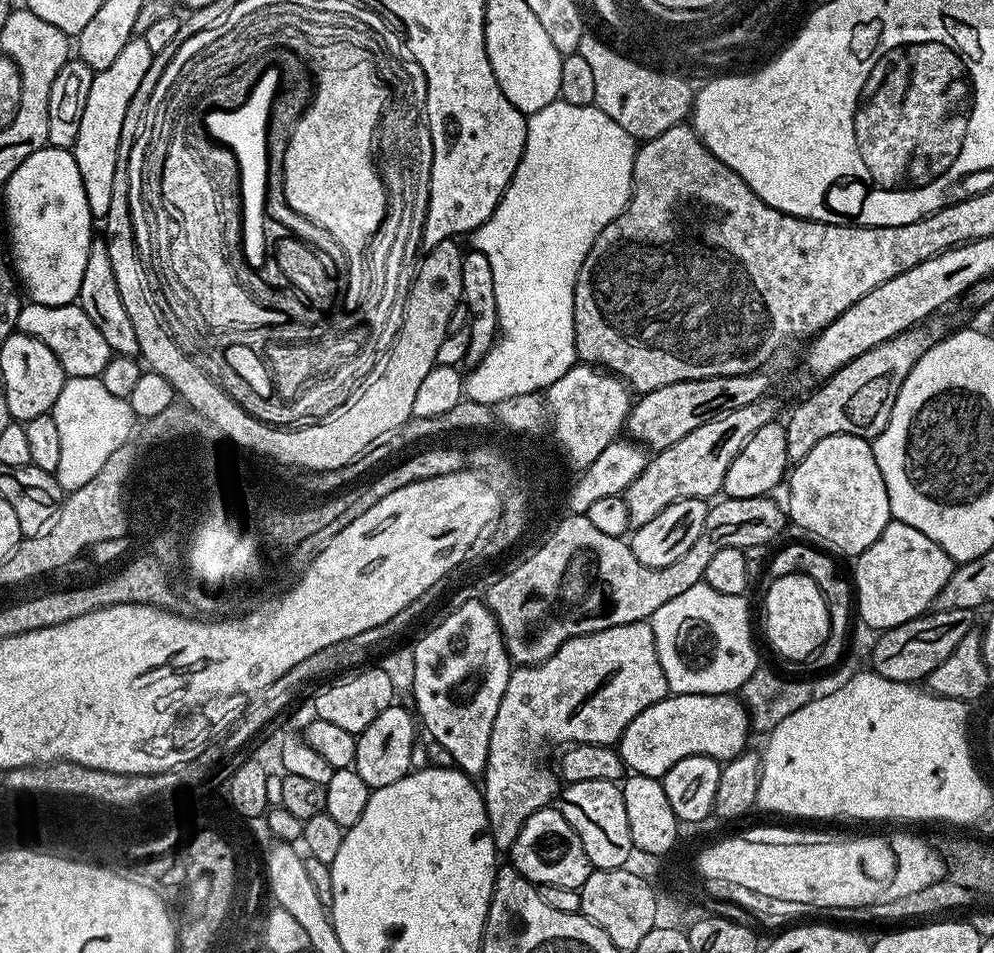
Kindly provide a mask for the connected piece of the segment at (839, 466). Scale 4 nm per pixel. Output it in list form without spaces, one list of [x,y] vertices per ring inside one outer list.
[[[834,434],[830,438],[822,438],[822,442],[818,442],[818,446],[810,450],[810,454],[806,454],[806,458],[795,461],[787,477],[786,488],[787,484],[787,519],[791,523],[793,520],[802,531],[825,540],[829,544],[827,545],[829,549],[837,548],[838,551],[845,552],[849,558],[855,558],[865,552],[892,519],[890,498],[886,494],[886,482],[882,482],[882,470],[878,470],[878,462],[872,453],[872,445],[865,437]]]

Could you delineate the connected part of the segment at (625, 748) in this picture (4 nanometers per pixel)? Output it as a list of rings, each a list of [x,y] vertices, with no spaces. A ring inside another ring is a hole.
[[[669,694],[654,702],[626,730],[618,741],[625,769],[637,776],[663,778],[682,758],[709,756],[727,762],[749,747],[750,725],[744,701],[732,694]]]

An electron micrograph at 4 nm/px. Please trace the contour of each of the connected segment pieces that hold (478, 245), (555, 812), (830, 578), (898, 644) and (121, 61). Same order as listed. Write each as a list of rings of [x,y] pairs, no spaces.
[[[557,99],[550,106],[542,110],[531,113],[527,117],[528,133],[526,134],[526,146],[518,166],[514,170],[514,178],[508,183],[508,189],[505,190],[503,198],[498,202],[498,206],[490,214],[489,218],[480,228],[471,233],[471,247],[475,251],[486,254],[486,259],[490,261],[490,270],[494,270],[494,298],[498,302],[498,342],[492,345],[492,348],[475,365],[476,369],[472,373],[464,376],[464,394],[467,399],[475,403],[482,403],[489,406],[495,406],[500,400],[512,398],[515,395],[543,393],[566,370],[570,370],[577,363],[576,343],[574,342],[574,286],[578,274],[582,270],[582,262],[586,262],[586,254],[594,246],[598,234],[610,226],[618,214],[628,205],[628,200],[632,197],[632,171],[636,161],[636,150],[638,141],[622,130],[609,115],[604,114],[602,110],[596,108],[594,104],[586,106],[570,106],[570,102]]]
[[[549,806],[530,814],[518,834],[518,838],[510,849],[511,867],[519,870],[527,880],[537,886],[562,886],[579,890],[586,878],[594,871],[586,858],[586,850],[582,850],[582,842],[578,834],[566,822],[559,807]]]
[[[788,544],[780,548],[772,556],[768,564],[769,577],[785,576],[800,572],[803,576],[809,576],[818,586],[818,590],[824,595],[824,601],[828,607],[828,636],[824,639],[824,645],[819,648],[815,656],[811,657],[810,665],[816,672],[824,672],[832,668],[840,660],[844,652],[844,643],[848,640],[848,623],[854,620],[854,588],[846,577],[840,573],[840,568],[827,556],[827,551],[819,552],[808,544]]]
[[[932,610],[902,626],[883,629],[872,648],[871,671],[877,672],[882,678],[890,678],[890,682],[916,684],[927,681],[928,675],[938,670],[938,666],[942,666],[950,654],[954,654],[954,646],[958,646],[958,642],[962,642],[962,638],[973,631],[972,618],[973,610]]]
[[[133,36],[122,46],[118,58],[106,66],[106,70],[95,73],[90,86],[90,95],[86,97],[86,110],[82,110],[82,126],[78,126],[76,144],[70,149],[78,162],[78,174],[82,174],[82,190],[86,190],[86,202],[90,206],[93,218],[102,218],[110,210],[110,197],[114,191],[114,165],[118,162],[118,138],[122,135],[122,122],[126,118],[126,106],[130,106],[130,98],[134,98],[134,90],[142,83],[146,70],[150,70],[153,54],[144,41],[143,36]]]

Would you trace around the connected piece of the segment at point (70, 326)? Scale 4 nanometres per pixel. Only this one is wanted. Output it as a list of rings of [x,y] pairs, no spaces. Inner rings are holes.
[[[31,302],[25,303],[18,314],[16,331],[24,332],[27,336],[38,338],[38,342],[46,342],[50,350],[64,367],[65,377],[98,376],[112,361],[114,353],[106,346],[106,338],[98,331],[98,326],[86,318],[79,303],[63,304],[62,306],[42,306]]]

